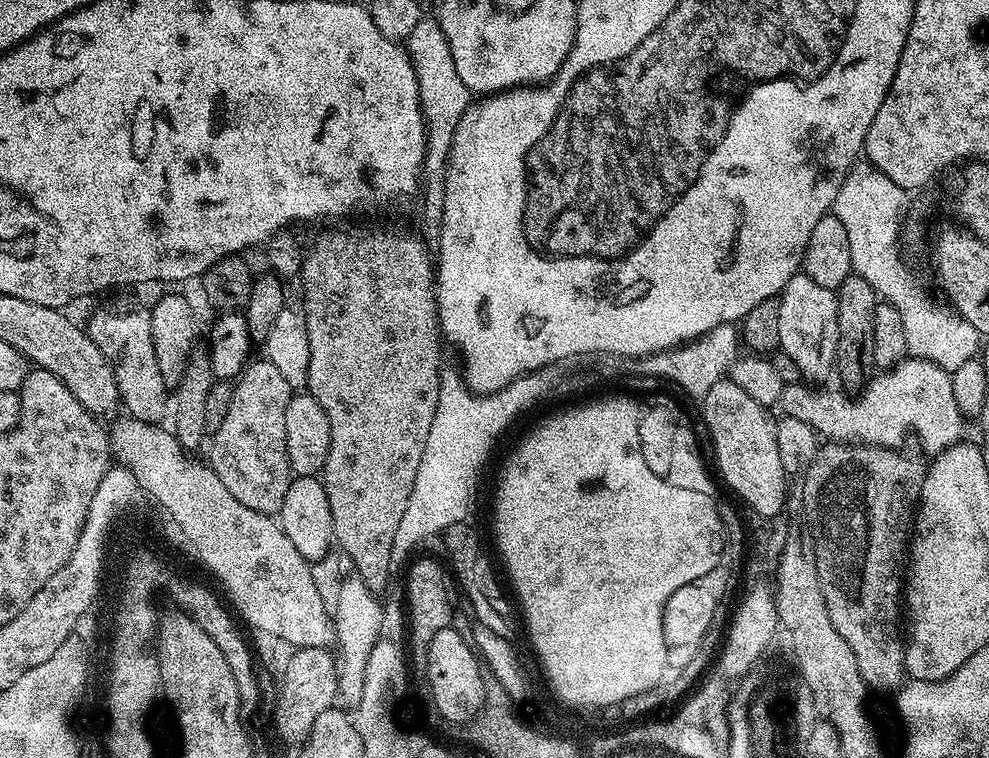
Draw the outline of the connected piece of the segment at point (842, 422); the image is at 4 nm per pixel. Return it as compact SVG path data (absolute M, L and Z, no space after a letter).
M905 358L893 368L873 375L859 394L839 391L831 392L828 386L815 388L804 382L784 384L778 408L783 415L799 418L821 437L828 436L824 438L832 442L899 449L908 432L913 432L925 448L923 451L935 454L945 452L965 439L966 417L954 400L951 375L932 361Z

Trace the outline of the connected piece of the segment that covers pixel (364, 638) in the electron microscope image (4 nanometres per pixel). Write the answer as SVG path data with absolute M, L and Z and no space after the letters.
M354 570L343 575L339 605L333 615L333 633L337 645L340 644L341 648L338 660L340 669L337 673L337 693L339 699L348 706L355 706L361 700L366 661L382 634L380 632L382 610L376 606L376 600L378 600L377 595L369 590L365 580Z

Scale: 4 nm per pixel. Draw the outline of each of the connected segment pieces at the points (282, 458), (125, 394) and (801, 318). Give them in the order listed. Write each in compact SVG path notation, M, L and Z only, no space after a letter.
M267 358L259 359L253 359L235 381L230 410L211 433L212 449L206 460L242 506L275 517L294 479L286 450L286 406L290 406L294 389Z
M120 304L117 308L100 308L86 324L88 337L106 354L116 374L116 384L120 388L123 407L127 415L144 424L161 423L163 416L170 412L170 389L162 378L162 370L158 370L158 358L154 353L154 338L150 338L150 311L147 307L135 308L132 304Z
M803 272L797 273L794 278L787 283L786 287L783 289L780 295L780 304L779 304L779 314L778 314L778 336L780 347L779 349L788 357L792 358L795 362L795 365L798 366L801 372L801 377L812 384L822 384L825 383L826 379L829 377L832 378L834 374L834 367L836 362L836 354L837 354L837 344L838 344L838 306L837 306L837 297L836 293L833 289L820 286L818 282L814 282L812 278L808 275L804 274Z

